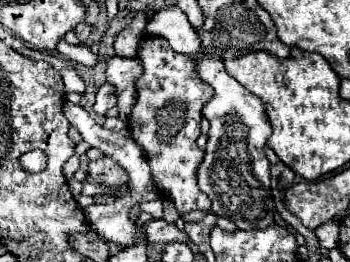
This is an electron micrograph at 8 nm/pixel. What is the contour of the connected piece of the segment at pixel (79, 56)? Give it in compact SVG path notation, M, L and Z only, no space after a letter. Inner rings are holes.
M60 39L58 43L58 53L64 55L64 57L70 57L72 61L84 65L84 67L94 67L96 61L98 61L98 55L94 55L88 47L84 45L68 45L64 39Z

